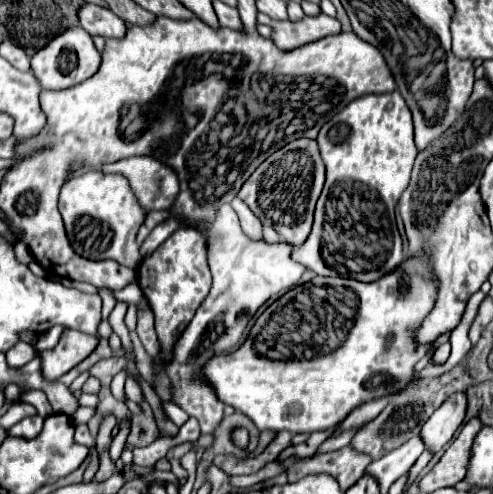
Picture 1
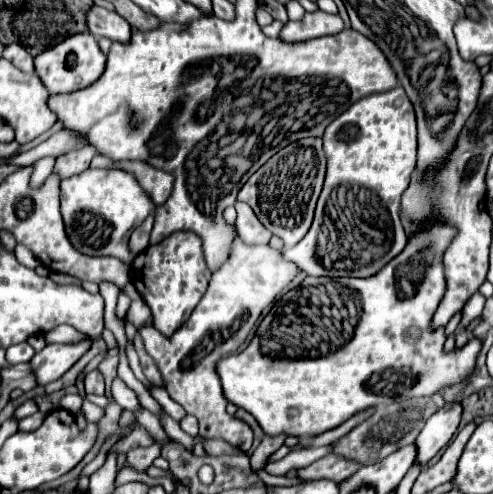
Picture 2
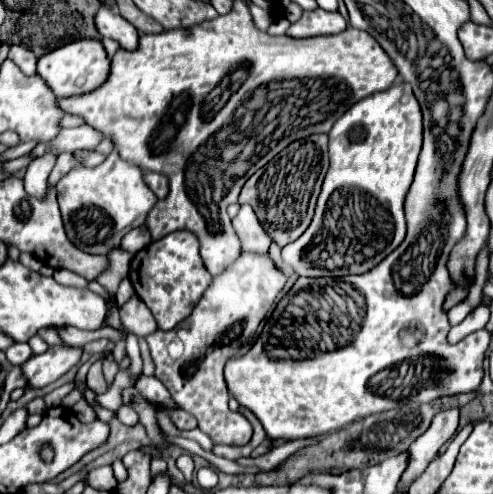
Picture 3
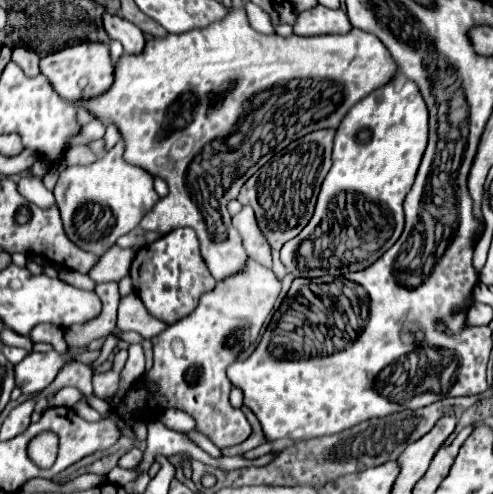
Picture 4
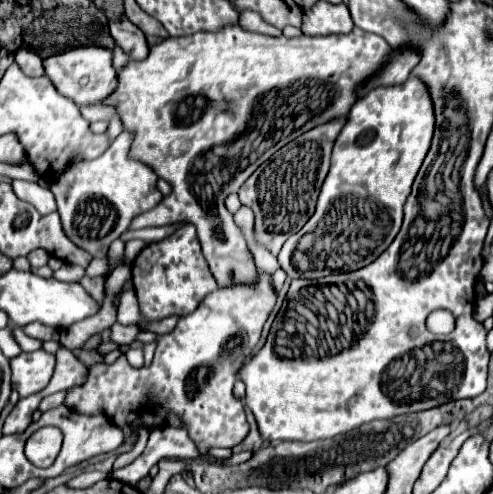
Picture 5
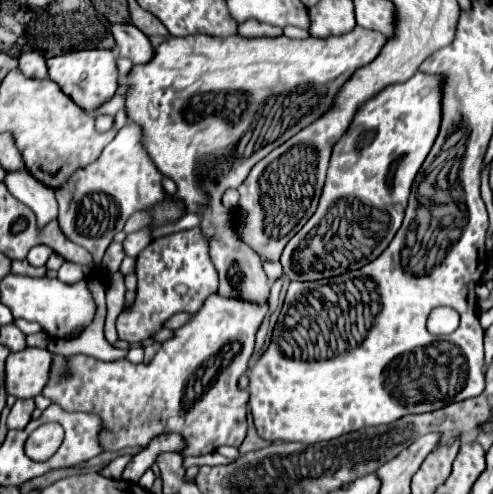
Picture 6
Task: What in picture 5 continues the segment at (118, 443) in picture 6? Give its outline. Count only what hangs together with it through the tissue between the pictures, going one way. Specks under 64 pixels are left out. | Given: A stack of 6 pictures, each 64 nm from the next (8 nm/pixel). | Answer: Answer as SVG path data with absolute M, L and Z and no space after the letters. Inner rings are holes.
M260 272L258 288L218 288L208 294L202 304L188 316L184 316L176 330L158 338L158 348L154 362L148 368L132 368L123 353L112 364L92 364L88 368L86 382L66 390L64 404L82 404L84 414L104 414L112 424L124 432L126 444L136 444L140 428L162 428L168 424L168 414L174 412L180 416L184 430L194 440L200 454L208 454L210 448L234 448L248 434L248 422L244 414L244 398L234 396L234 382L240 368L252 354L254 346L260 340L262 326L276 304L276 294L270 286L268 274Z

